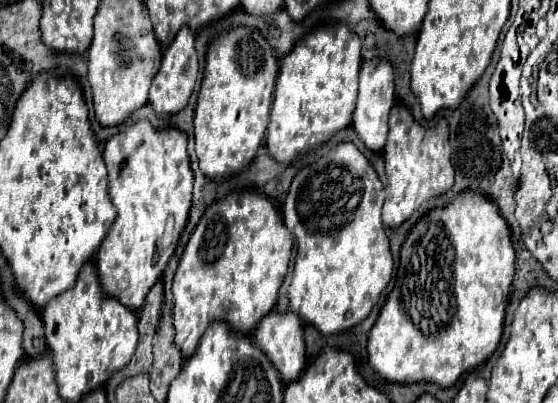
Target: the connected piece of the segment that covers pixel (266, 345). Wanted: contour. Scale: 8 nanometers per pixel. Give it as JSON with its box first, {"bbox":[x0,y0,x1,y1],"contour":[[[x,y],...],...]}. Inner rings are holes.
{"bbox":[253,311,307,385],"contour":[[[271,311],[271,315],[263,317],[261,323],[257,325],[255,335],[253,335],[253,343],[267,355],[267,359],[277,369],[277,373],[279,373],[279,377],[285,385],[297,381],[301,377],[301,373],[305,371],[307,355],[305,355],[303,327],[301,327],[299,317],[295,317],[295,313],[291,313],[291,311],[287,311],[287,313]]]}

